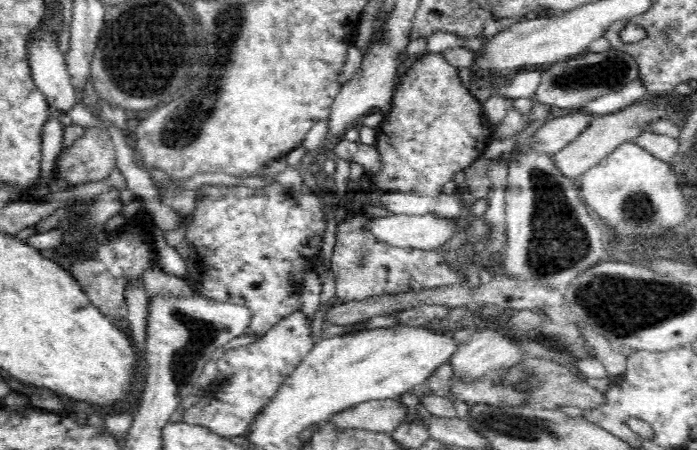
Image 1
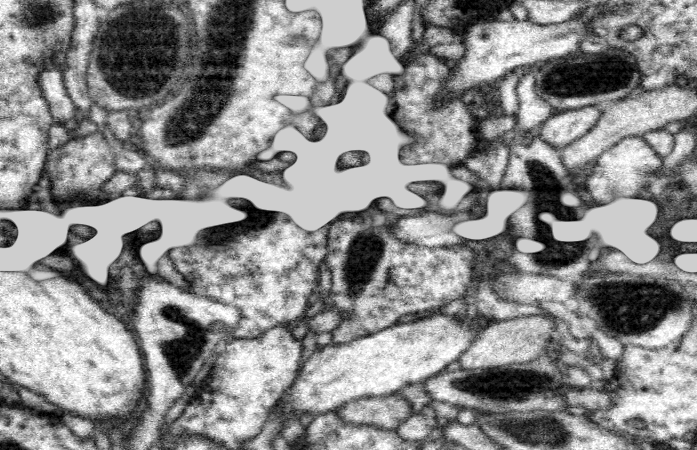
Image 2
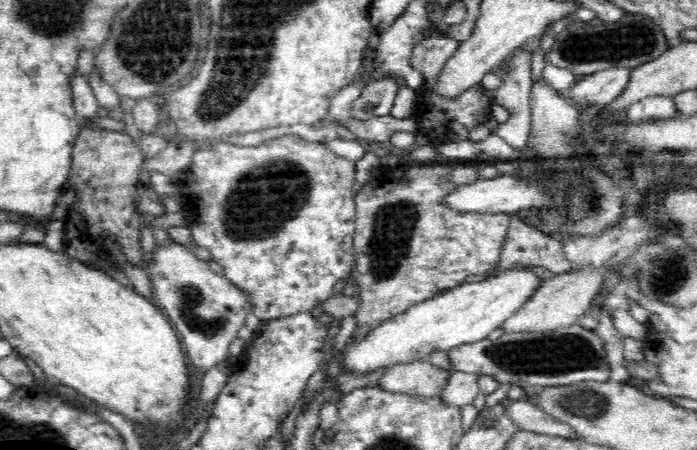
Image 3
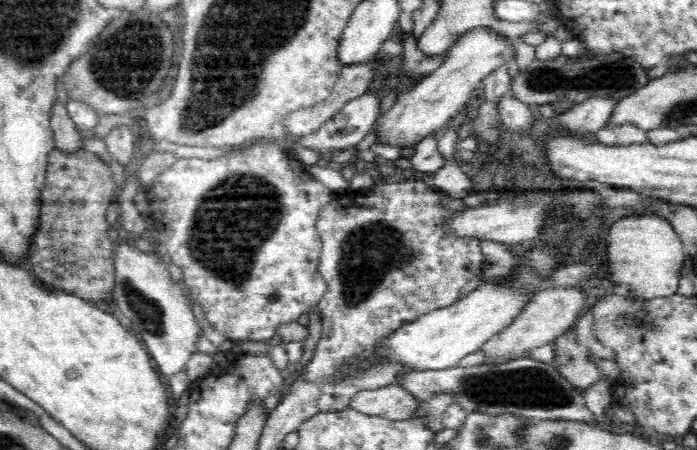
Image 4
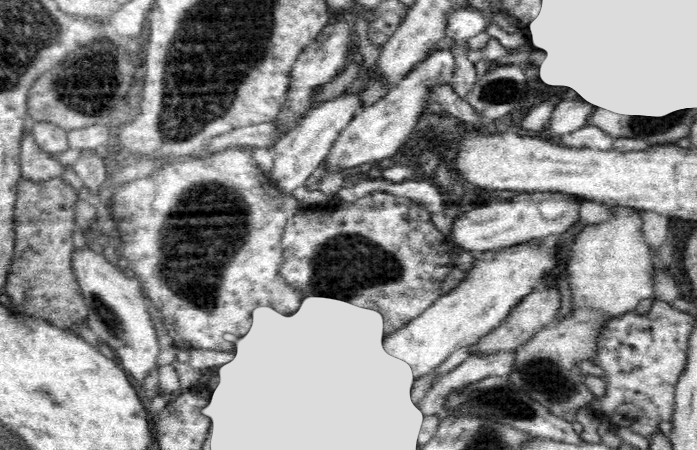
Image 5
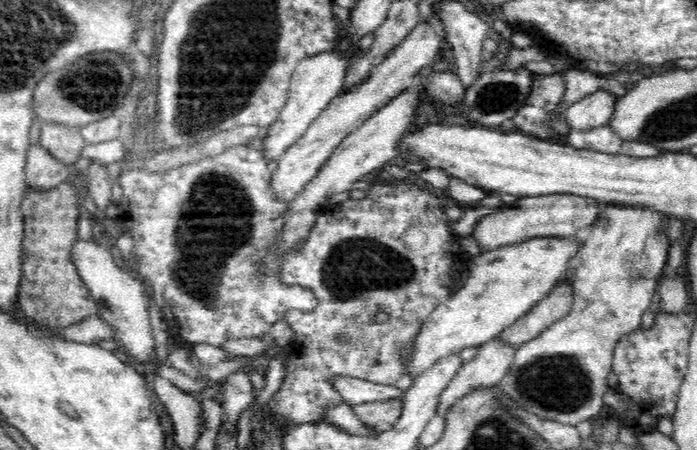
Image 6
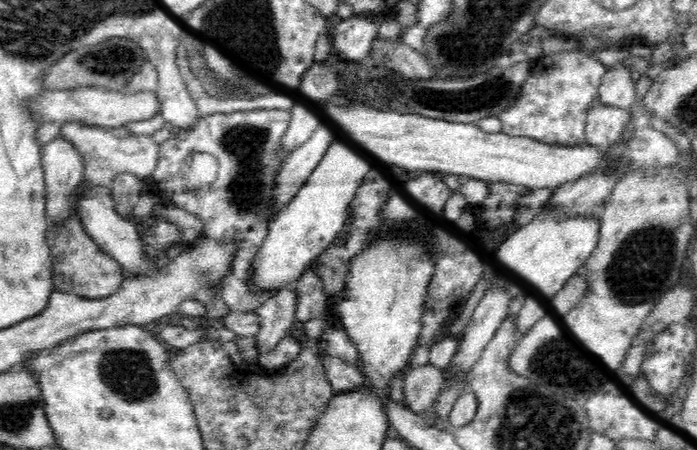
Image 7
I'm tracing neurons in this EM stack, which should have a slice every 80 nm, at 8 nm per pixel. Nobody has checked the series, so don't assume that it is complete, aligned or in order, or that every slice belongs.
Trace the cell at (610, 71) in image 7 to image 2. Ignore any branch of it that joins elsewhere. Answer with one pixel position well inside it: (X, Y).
(564, 127)

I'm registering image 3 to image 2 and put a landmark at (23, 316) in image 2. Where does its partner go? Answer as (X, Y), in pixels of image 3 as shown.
(55, 304)

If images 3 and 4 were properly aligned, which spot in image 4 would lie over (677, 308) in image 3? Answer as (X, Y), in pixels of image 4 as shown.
(644, 345)

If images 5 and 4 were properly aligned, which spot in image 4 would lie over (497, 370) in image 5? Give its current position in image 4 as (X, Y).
(526, 359)

